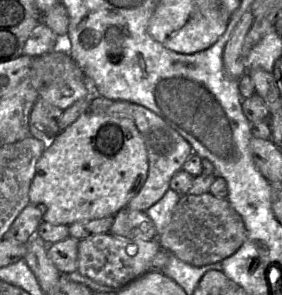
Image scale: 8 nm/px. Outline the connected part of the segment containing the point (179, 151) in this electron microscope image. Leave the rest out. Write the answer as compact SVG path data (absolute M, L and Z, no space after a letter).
M97 97L90 104L90 111L112 117L128 118L132 120L142 135L148 157L148 174L145 183L138 194L130 200L128 209L141 212L147 211L157 203L170 189L170 180L173 175L183 170L183 164L191 154L195 154L191 145L160 116L151 110L127 101L114 101L105 97Z

